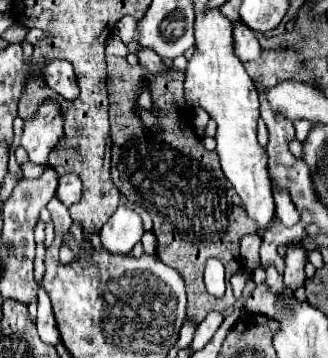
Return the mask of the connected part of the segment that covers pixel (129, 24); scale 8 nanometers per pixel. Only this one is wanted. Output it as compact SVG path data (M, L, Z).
M122 17L120 21L118 21L118 35L120 35L120 39L124 41L124 43L128 43L128 41L132 41L134 37L136 37L136 31L138 31L138 21L134 19L134 17Z

